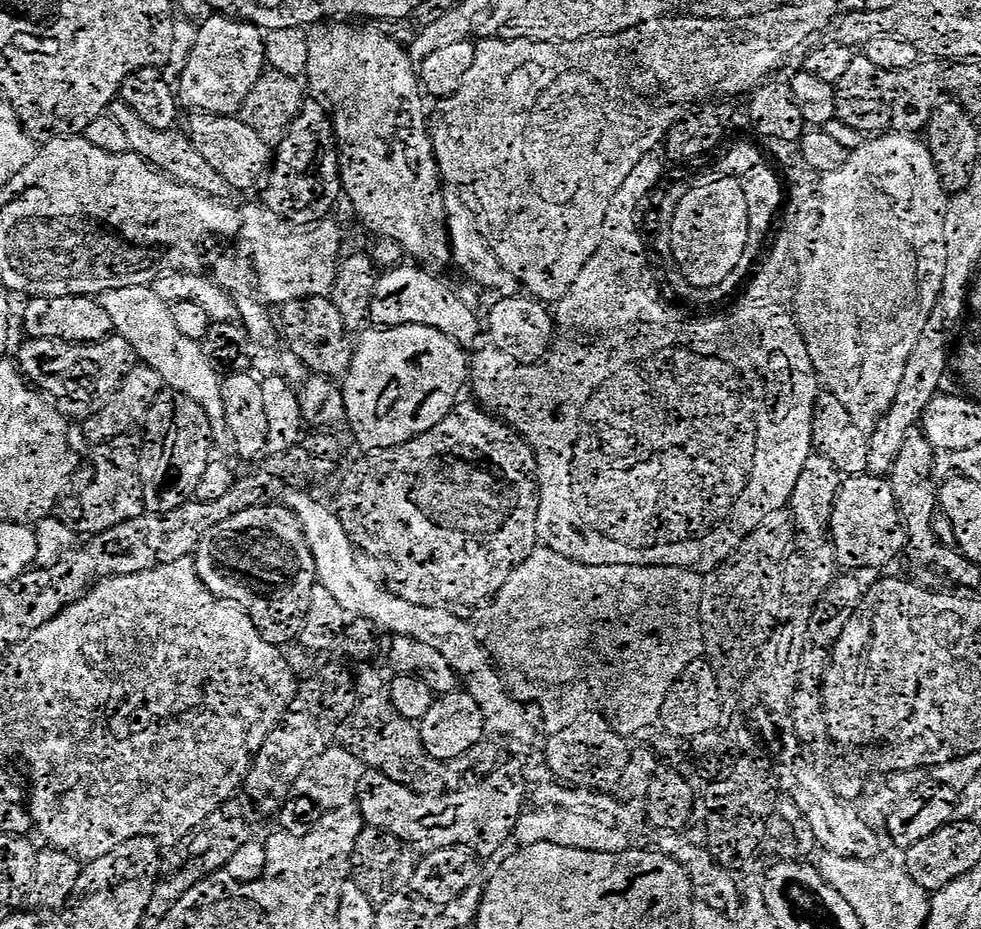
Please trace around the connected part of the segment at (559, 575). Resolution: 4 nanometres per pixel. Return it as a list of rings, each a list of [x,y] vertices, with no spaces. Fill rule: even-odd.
[[[543,546],[529,551],[527,555],[528,557],[520,565],[517,563],[507,573],[508,581],[505,584],[501,583],[495,593],[497,596],[492,604],[492,621],[488,624],[488,640],[486,638],[490,655],[496,667],[500,669],[512,695],[521,702],[533,700],[540,707],[540,712],[544,715],[545,733],[548,734],[570,726],[570,722],[574,722],[574,718],[578,718],[584,712],[597,712],[599,716],[604,716],[611,728],[625,738],[632,738],[635,732],[640,732],[651,724],[655,725],[659,718],[659,711],[662,710],[663,699],[674,685],[675,679],[682,674],[686,666],[690,665],[690,662],[704,656],[704,642],[697,638],[700,630],[700,599],[704,576],[698,572],[691,572],[686,566],[663,568],[659,562],[634,566],[586,566],[568,560],[562,554]]]

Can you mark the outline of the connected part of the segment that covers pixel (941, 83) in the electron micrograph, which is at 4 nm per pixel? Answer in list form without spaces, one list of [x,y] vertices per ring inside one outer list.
[[[860,54],[852,59],[850,70],[842,74],[842,78],[834,87],[836,118],[847,126],[852,126],[863,134],[920,134],[927,129],[934,110],[940,107],[945,97],[955,98],[958,90],[962,90],[962,62],[948,63],[928,58],[906,70],[882,70],[882,66],[874,66],[874,62]]]

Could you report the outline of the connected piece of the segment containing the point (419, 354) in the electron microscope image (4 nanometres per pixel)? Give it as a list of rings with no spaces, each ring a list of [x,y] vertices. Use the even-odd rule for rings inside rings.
[[[398,326],[397,328],[371,329],[355,345],[352,353],[352,365],[343,377],[342,391],[344,409],[348,415],[348,428],[356,435],[358,443],[368,452],[376,452],[380,448],[393,448],[402,442],[410,442],[418,434],[426,434],[461,399],[460,387],[465,387],[470,376],[470,356],[461,345],[456,344],[446,334],[434,330],[430,326]]]

